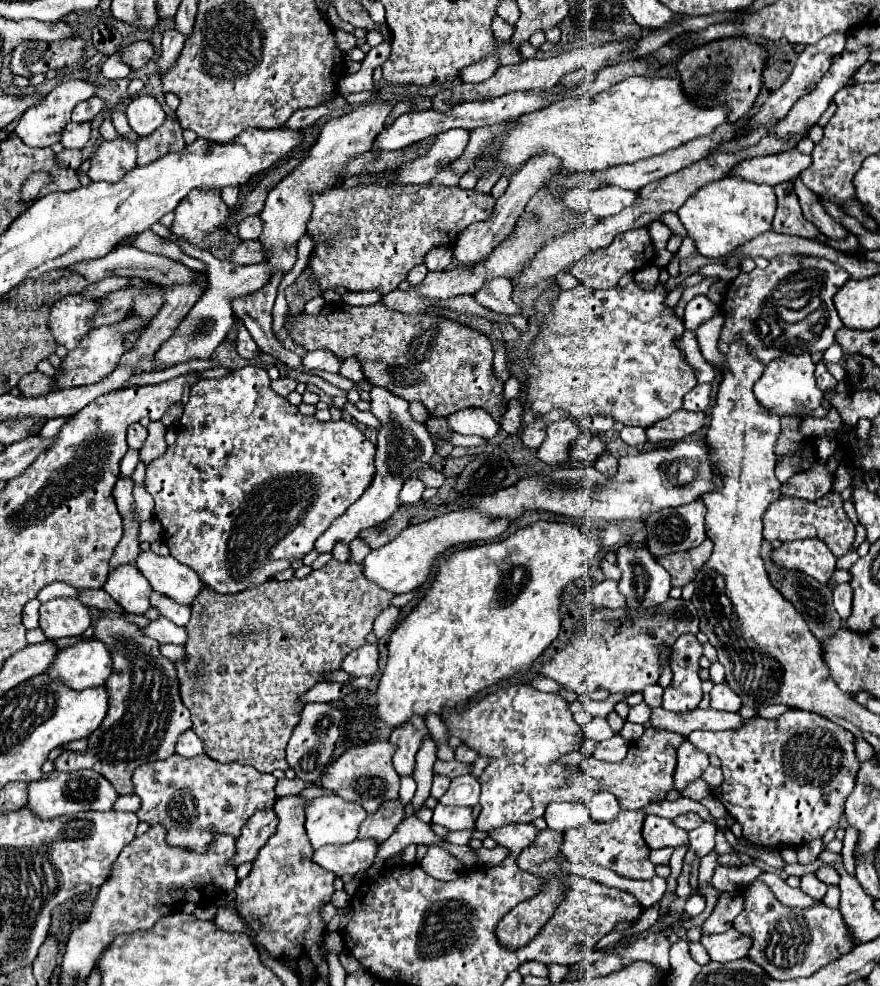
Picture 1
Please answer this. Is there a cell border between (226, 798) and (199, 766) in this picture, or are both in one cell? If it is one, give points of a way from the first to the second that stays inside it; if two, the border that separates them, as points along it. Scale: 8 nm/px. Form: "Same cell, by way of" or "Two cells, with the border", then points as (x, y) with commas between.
Same cell, by way of (212, 790)

